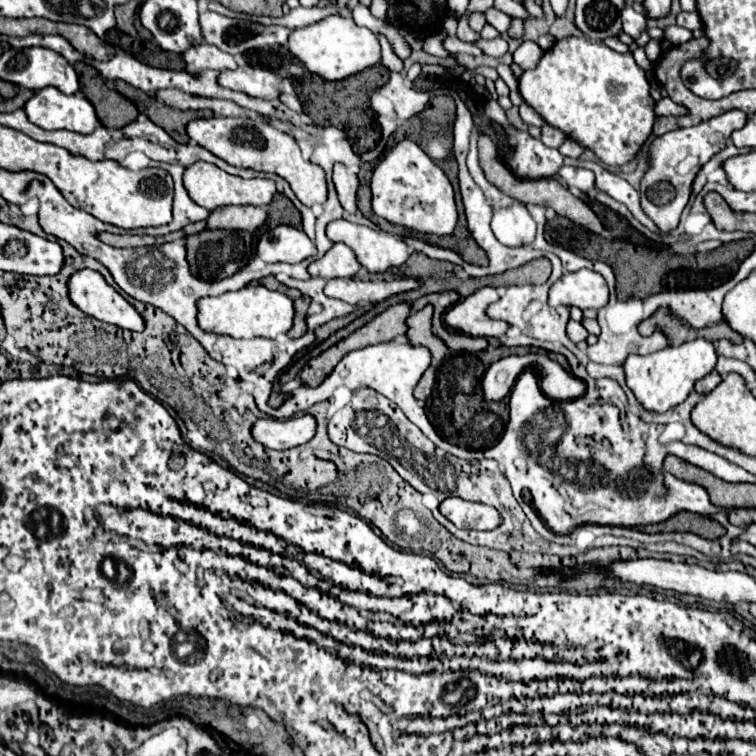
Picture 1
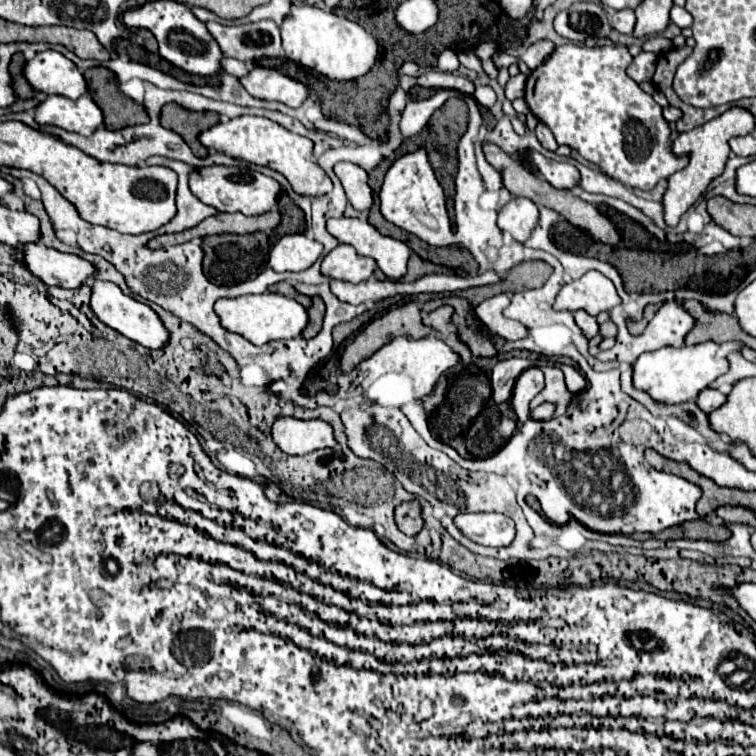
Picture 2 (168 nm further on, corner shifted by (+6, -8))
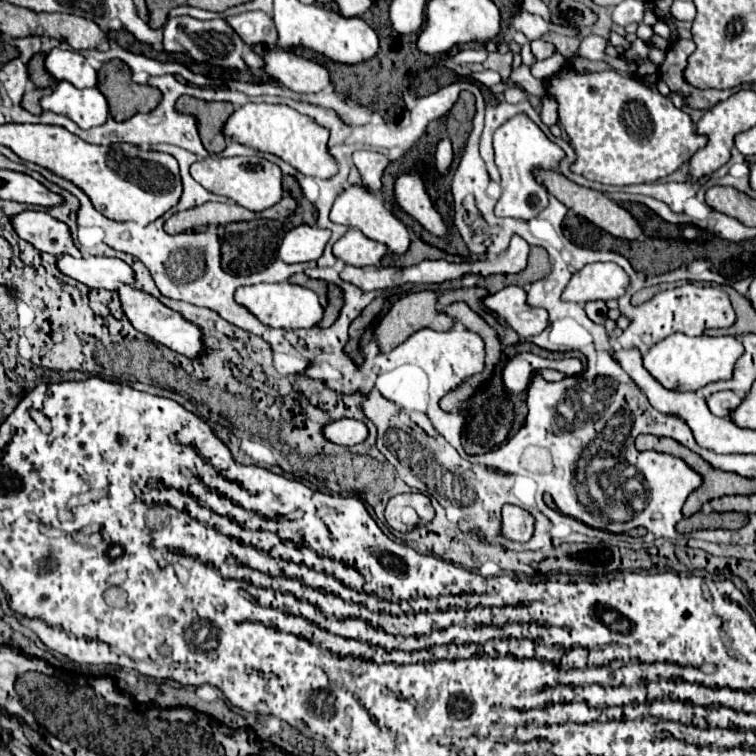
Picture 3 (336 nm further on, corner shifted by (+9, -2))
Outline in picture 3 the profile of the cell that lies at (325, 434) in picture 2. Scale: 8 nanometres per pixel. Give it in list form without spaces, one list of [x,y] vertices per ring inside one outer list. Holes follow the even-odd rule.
[[[335,420],[321,428],[321,434],[339,446],[355,446],[367,438],[367,426],[359,420]]]

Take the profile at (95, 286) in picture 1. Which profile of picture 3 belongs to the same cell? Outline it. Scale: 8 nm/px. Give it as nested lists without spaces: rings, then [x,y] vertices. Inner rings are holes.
[[[121,286],[117,290],[119,294],[119,302],[121,302],[121,310],[123,314],[129,318],[129,322],[133,324],[133,328],[145,336],[149,336],[153,342],[163,344],[179,354],[185,354],[189,358],[197,356],[201,352],[201,330],[197,326],[193,326],[191,322],[183,320],[177,312],[173,312],[171,308],[167,308],[165,304],[161,304],[157,298],[153,298],[151,294],[137,290],[135,286]]]

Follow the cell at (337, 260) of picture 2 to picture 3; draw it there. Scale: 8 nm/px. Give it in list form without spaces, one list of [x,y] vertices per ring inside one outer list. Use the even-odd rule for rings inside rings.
[[[347,230],[343,238],[339,238],[333,244],[333,256],[347,266],[379,266],[379,260],[385,254],[385,246],[379,242],[371,242],[369,238],[363,238],[359,230]]]

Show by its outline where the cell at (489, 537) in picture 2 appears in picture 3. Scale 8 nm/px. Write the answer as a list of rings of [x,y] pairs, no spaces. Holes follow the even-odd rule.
[[[519,506],[501,508],[501,534],[511,542],[527,542],[533,534],[533,516]]]

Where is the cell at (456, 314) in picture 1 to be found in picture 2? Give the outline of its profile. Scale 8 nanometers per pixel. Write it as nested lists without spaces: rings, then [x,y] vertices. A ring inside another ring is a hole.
[[[510,294],[492,296],[476,306],[476,316],[492,334],[498,334],[506,340],[522,340],[528,336],[528,328],[502,314],[508,304],[510,304]]]

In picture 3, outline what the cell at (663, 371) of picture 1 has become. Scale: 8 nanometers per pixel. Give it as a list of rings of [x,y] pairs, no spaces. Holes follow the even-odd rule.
[[[673,334],[649,348],[649,352],[643,356],[643,366],[663,388],[675,392],[695,392],[709,382],[731,378],[731,370],[739,354],[743,354],[743,344],[735,336],[691,338],[685,334]]]

